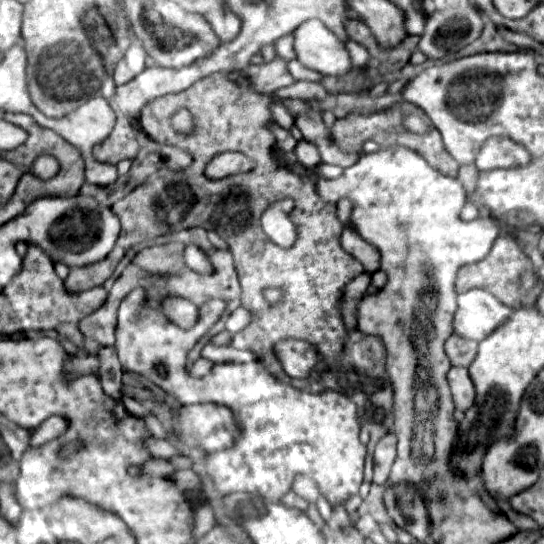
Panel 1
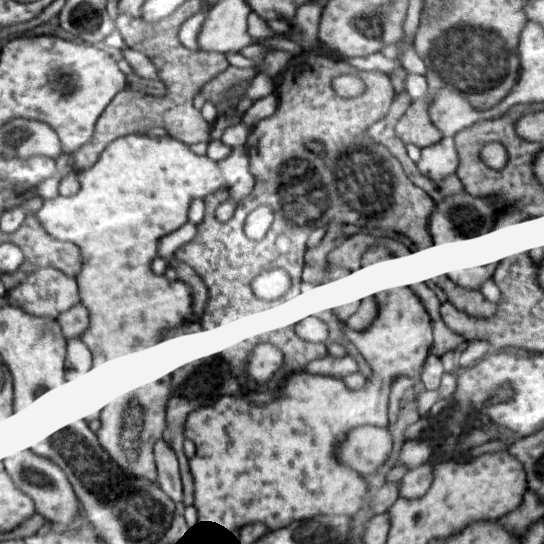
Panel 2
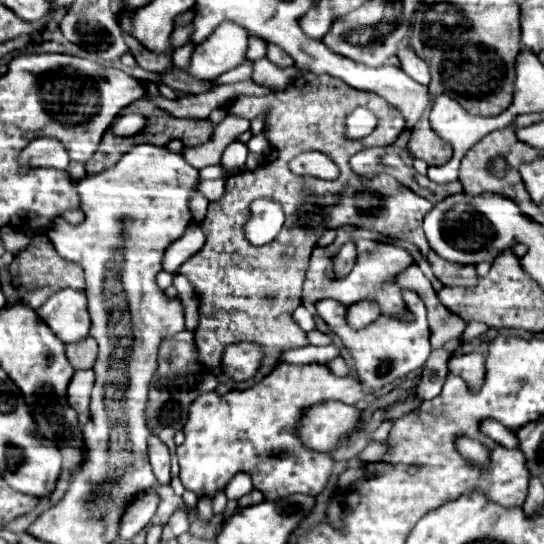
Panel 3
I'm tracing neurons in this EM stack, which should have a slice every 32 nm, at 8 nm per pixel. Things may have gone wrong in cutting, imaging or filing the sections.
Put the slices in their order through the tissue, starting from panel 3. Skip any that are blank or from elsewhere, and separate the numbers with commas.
3, 1, 2

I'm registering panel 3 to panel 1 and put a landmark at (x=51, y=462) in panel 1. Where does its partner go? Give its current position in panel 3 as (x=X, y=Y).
(x=492, y=462)

